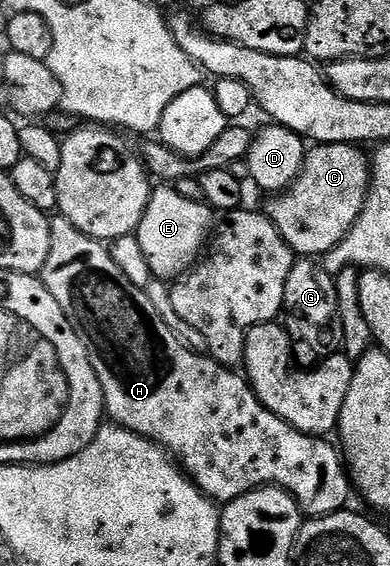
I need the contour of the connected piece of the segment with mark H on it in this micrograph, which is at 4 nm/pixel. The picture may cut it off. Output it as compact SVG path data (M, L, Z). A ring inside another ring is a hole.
M61 217L51 218L48 261L44 261L40 278L48 289L48 293L52 293L52 297L56 297L56 305L60 305L60 309L64 309L64 317L68 317L76 337L80 337L84 349L88 353L92 369L102 386L102 402L105 414L109 418L111 415L114 418L111 420L117 426L128 429L152 443L157 443L159 447L169 452L180 464L182 470L186 472L187 477L192 480L194 486L200 488L209 499L213 499L215 504L225 505L231 503L236 497L247 495L249 491L257 491L259 487L272 486L283 487L298 502L303 512L310 517L335 515L336 512L343 510L349 504L346 502L350 499L350 491L352 492L352 480L344 466L344 459L339 448L335 444L334 448L332 444L326 443L330 441L325 438L306 435L303 431L298 431L292 425L285 423L280 417L273 415L258 400L258 396L254 394L249 382L237 370L226 367L222 363L217 363L216 360L210 358L209 354L199 353L185 347L172 333L172 329L168 329L168 325L164 325L164 317L160 313L156 313L156 305L152 305L145 287L132 285L132 281L128 281L128 277L124 277L124 273L120 273L116 261L112 261L109 246L103 240L94 239L90 235L84 234L80 229L76 229L76 225L72 225L72 221Z

